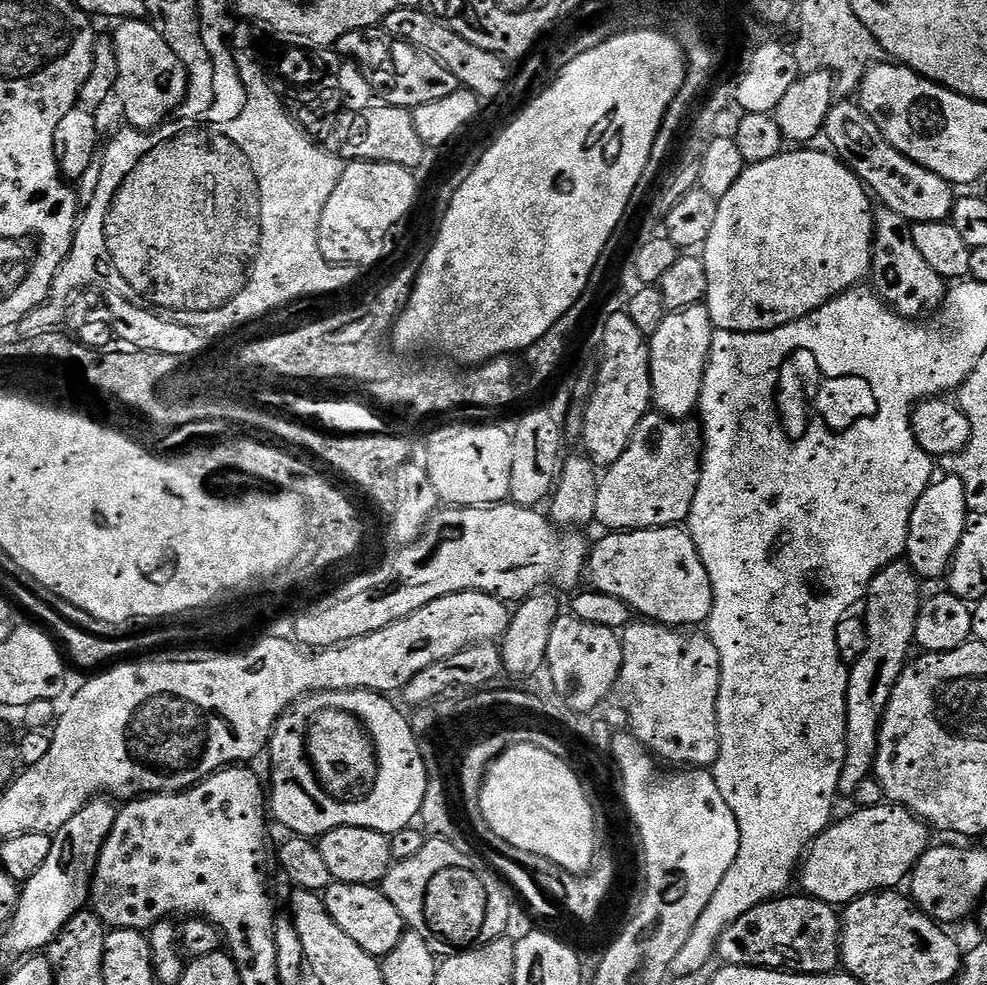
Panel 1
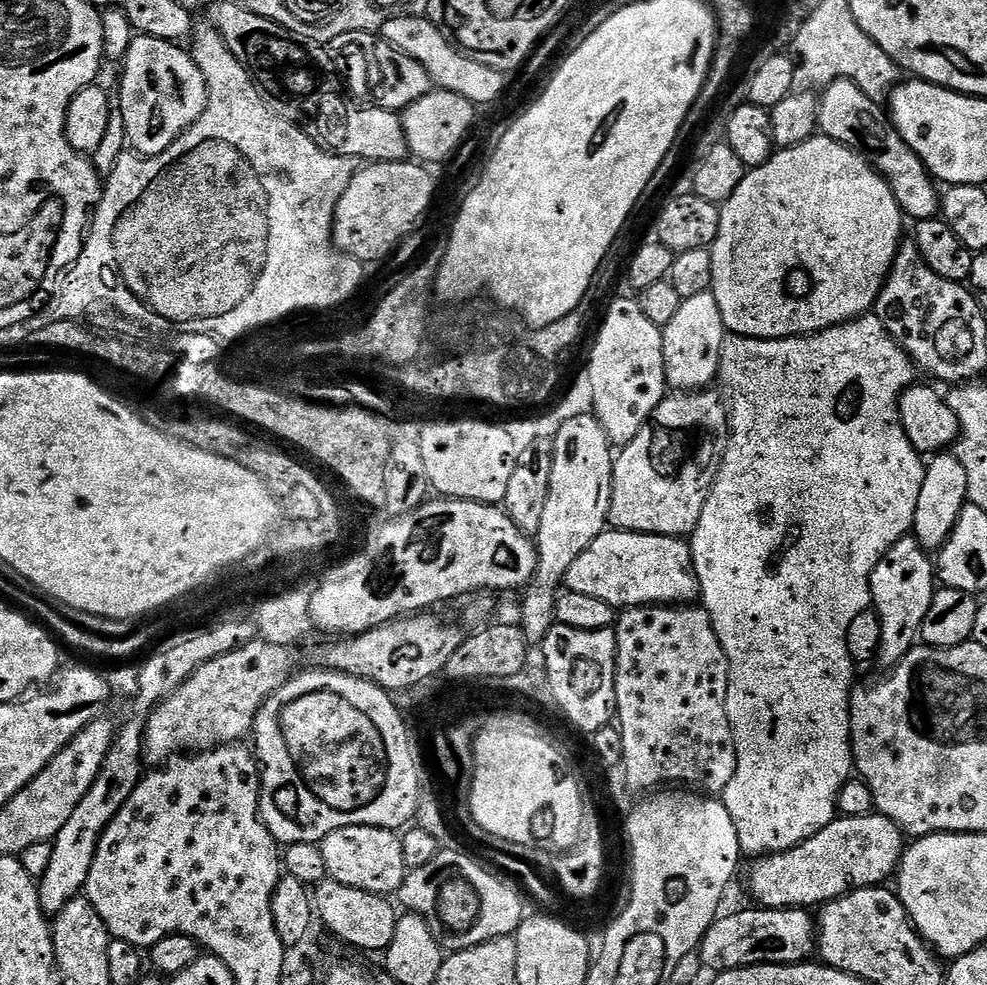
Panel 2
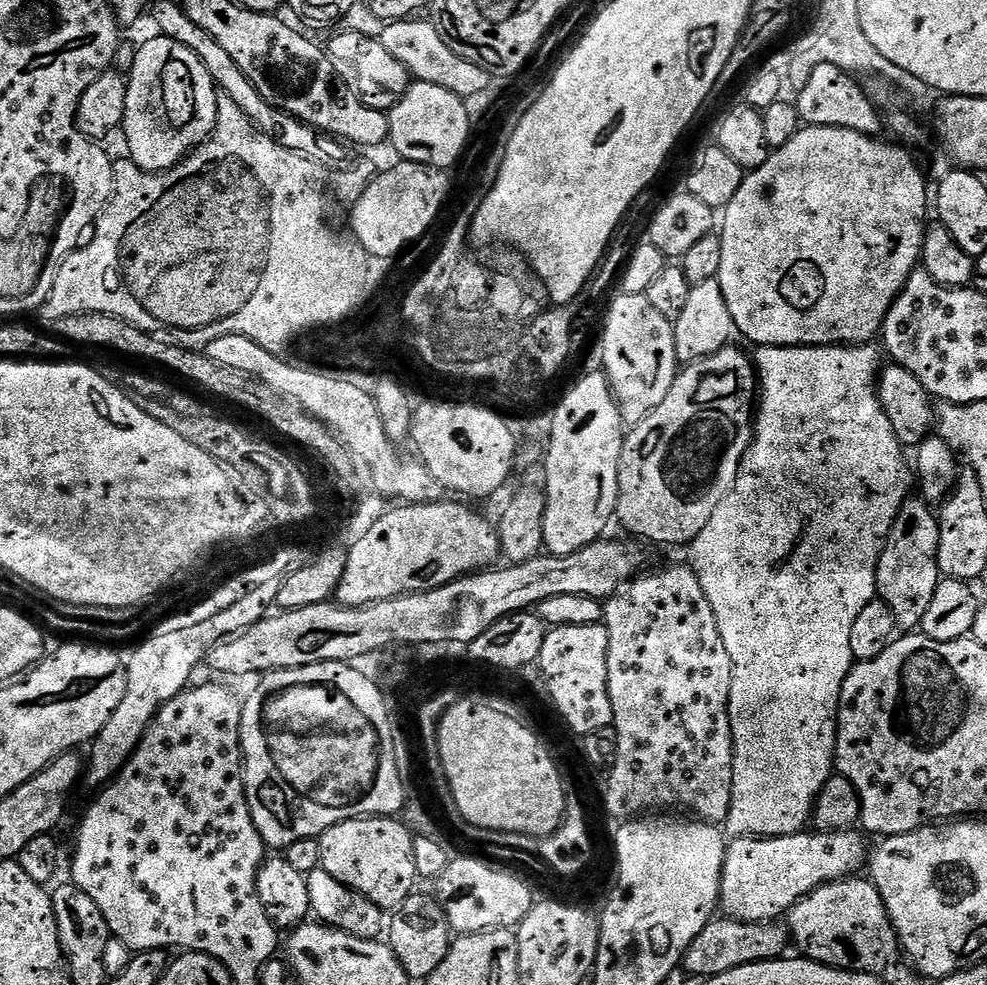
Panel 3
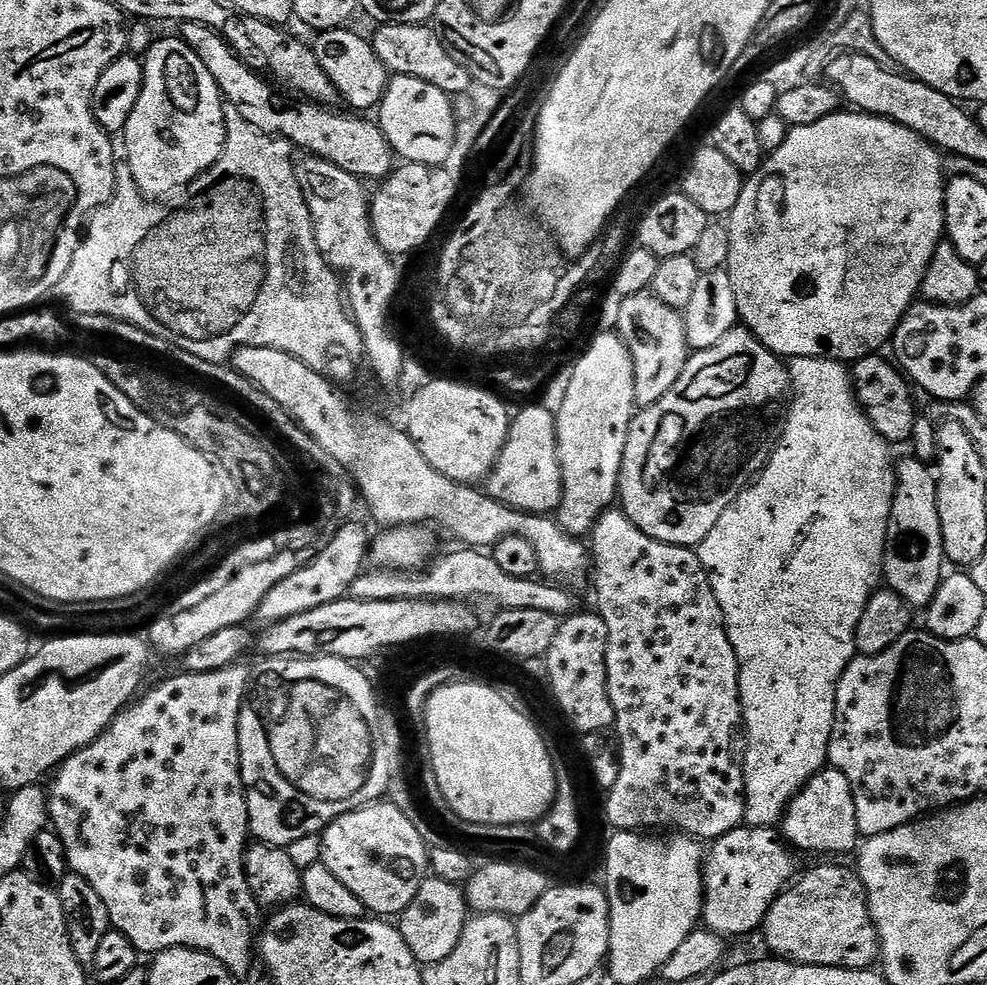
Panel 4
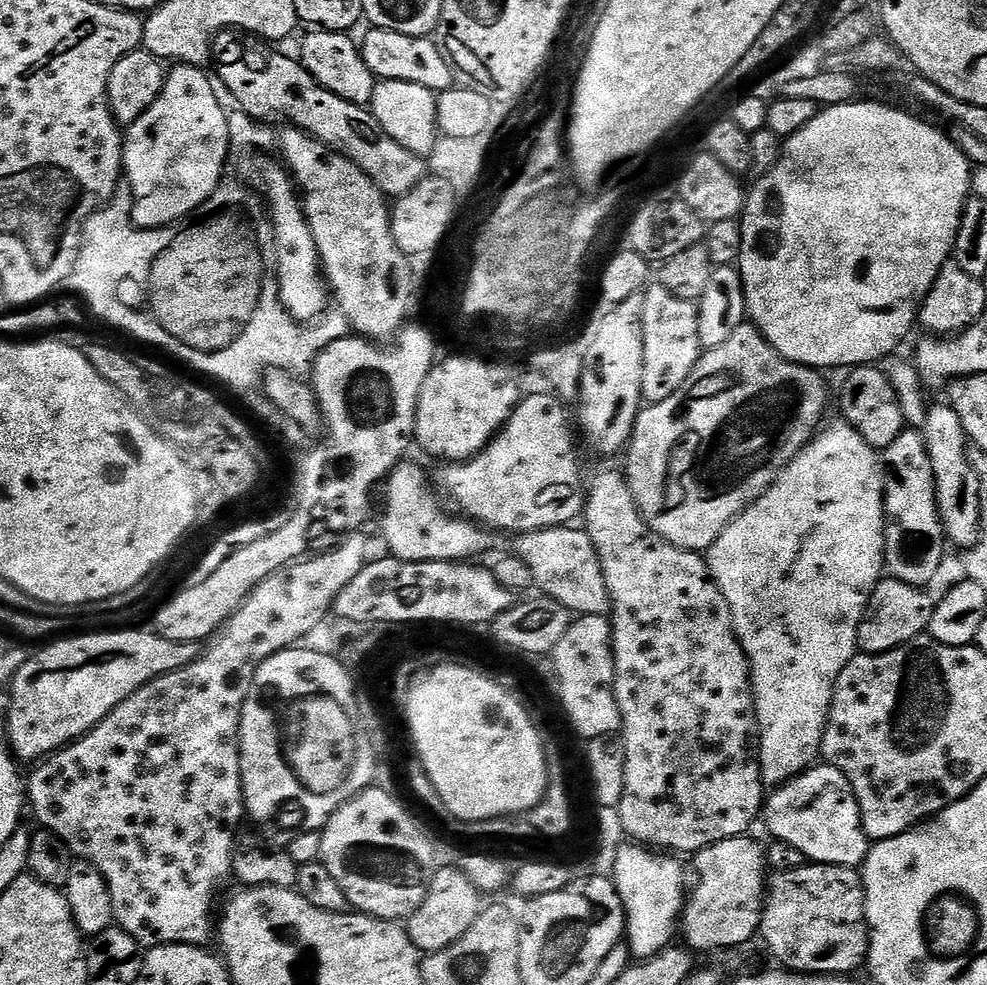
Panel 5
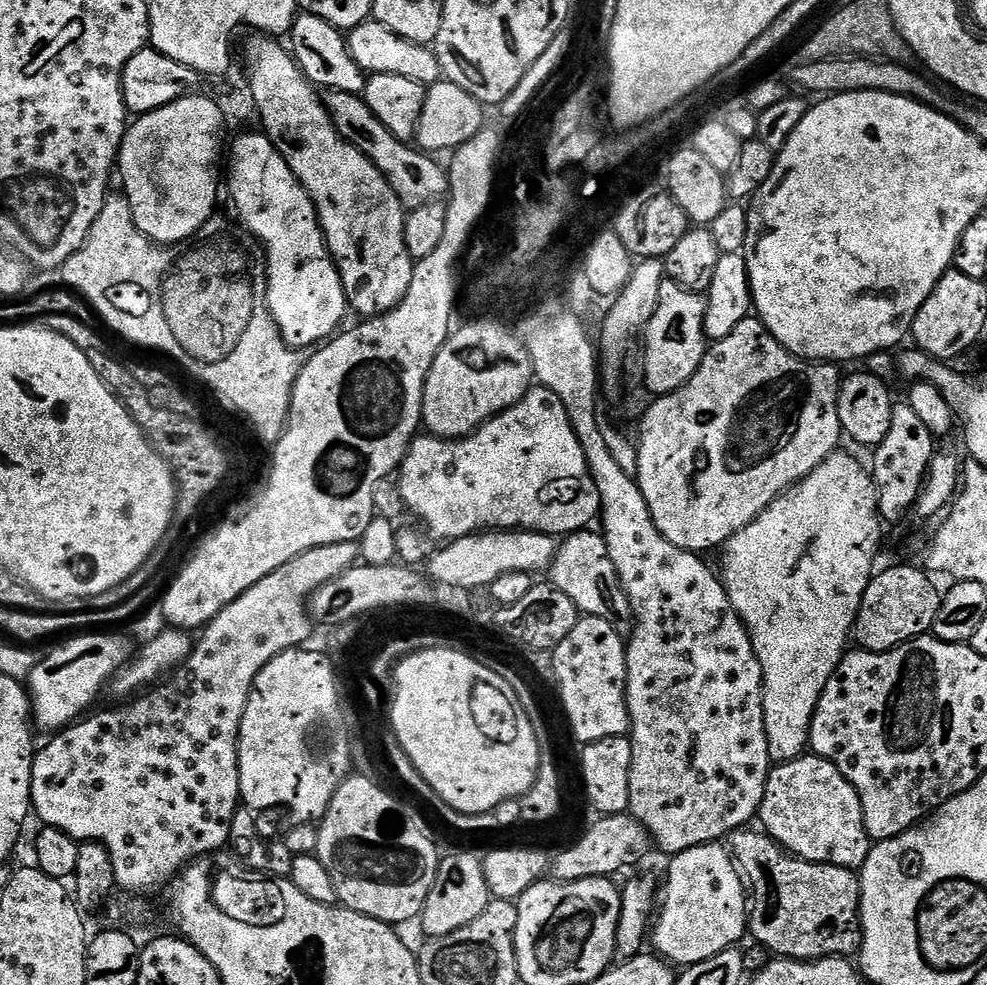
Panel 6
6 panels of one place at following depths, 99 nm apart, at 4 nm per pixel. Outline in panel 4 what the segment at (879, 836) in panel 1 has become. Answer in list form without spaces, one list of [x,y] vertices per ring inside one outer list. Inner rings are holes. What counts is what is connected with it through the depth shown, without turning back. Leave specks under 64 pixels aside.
[[[741,826],[734,830],[730,830],[730,834],[726,834],[722,838],[711,841],[709,848],[712,849],[707,849],[706,859],[702,869],[704,874],[704,911],[702,913],[703,927],[707,929],[707,931],[725,938],[731,938],[731,936],[748,936],[755,930],[755,928],[757,931],[757,929],[763,925],[766,914],[770,910],[770,906],[774,906],[774,902],[779,898],[780,893],[793,883],[794,877],[797,875],[796,860],[792,857],[792,855],[794,855],[793,849],[785,843],[782,839],[781,833],[777,831],[776,828],[750,828],[747,826]]]

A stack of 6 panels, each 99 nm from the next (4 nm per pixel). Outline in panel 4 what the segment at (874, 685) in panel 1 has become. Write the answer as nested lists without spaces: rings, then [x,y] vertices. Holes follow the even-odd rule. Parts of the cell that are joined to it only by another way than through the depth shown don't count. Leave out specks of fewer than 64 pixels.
[[[915,458],[904,460],[901,464],[899,461],[895,469],[896,489],[892,492],[882,580],[891,591],[904,600],[909,609],[924,610],[940,588],[941,579],[946,572],[942,522],[938,518],[936,501],[936,476],[925,461]]]

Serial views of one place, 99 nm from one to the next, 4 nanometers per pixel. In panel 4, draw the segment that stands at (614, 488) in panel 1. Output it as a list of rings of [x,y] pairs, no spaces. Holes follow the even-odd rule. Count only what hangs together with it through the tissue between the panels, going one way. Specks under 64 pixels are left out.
[[[734,327],[722,342],[701,352],[693,351],[668,393],[633,415],[618,489],[618,504],[624,515],[658,542],[695,549],[714,530],[714,522],[722,518],[726,506],[763,472],[780,442],[789,403],[785,361],[762,346],[747,328]]]

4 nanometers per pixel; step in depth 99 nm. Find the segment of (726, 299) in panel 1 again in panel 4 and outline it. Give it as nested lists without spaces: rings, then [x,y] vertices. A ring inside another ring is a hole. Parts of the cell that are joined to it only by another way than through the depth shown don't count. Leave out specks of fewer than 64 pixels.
[[[837,110],[833,116],[814,122],[814,126],[798,126],[788,129],[786,142],[765,159],[753,176],[744,181],[744,189],[738,198],[738,206],[726,217],[728,229],[728,263],[726,271],[736,303],[739,323],[753,332],[766,346],[781,358],[801,356],[808,359],[855,362],[867,356],[877,355],[880,347],[887,345],[896,333],[898,322],[907,314],[920,296],[920,283],[934,258],[936,248],[945,239],[944,186],[946,177],[941,168],[942,156],[928,141],[914,130],[893,120],[866,116],[855,110]]]

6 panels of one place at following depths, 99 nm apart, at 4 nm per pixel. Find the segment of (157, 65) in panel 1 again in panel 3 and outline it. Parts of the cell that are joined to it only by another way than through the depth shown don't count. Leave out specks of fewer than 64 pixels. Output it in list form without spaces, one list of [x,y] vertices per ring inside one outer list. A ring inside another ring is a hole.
[[[153,36],[153,40],[137,47],[132,71],[126,76],[128,89],[122,133],[128,143],[127,155],[133,164],[147,172],[164,172],[179,164],[193,148],[197,148],[212,135],[216,125],[218,89],[198,54],[186,50],[186,46],[174,42],[168,36]]]

